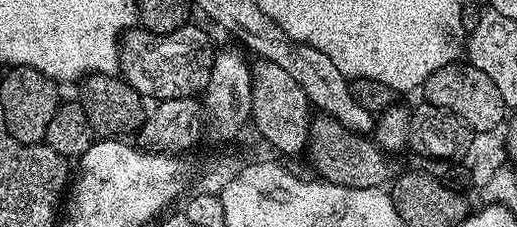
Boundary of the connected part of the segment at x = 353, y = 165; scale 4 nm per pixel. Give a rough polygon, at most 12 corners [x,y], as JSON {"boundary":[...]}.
{"boundary":[[310,118],[310,165],[323,181],[381,189],[400,166],[340,119]]}

